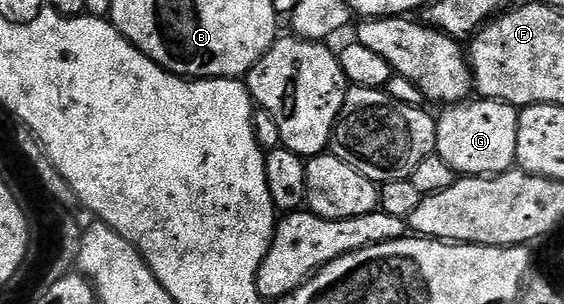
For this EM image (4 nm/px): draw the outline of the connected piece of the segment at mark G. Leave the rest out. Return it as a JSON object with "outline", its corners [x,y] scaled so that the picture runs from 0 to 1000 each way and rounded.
{"outline":[[[837,322],[789,352],[773,395],[773,493],[817,582],[871,586],[910,563],[918,493],[920,365],[911,342],[888,329]]]}

